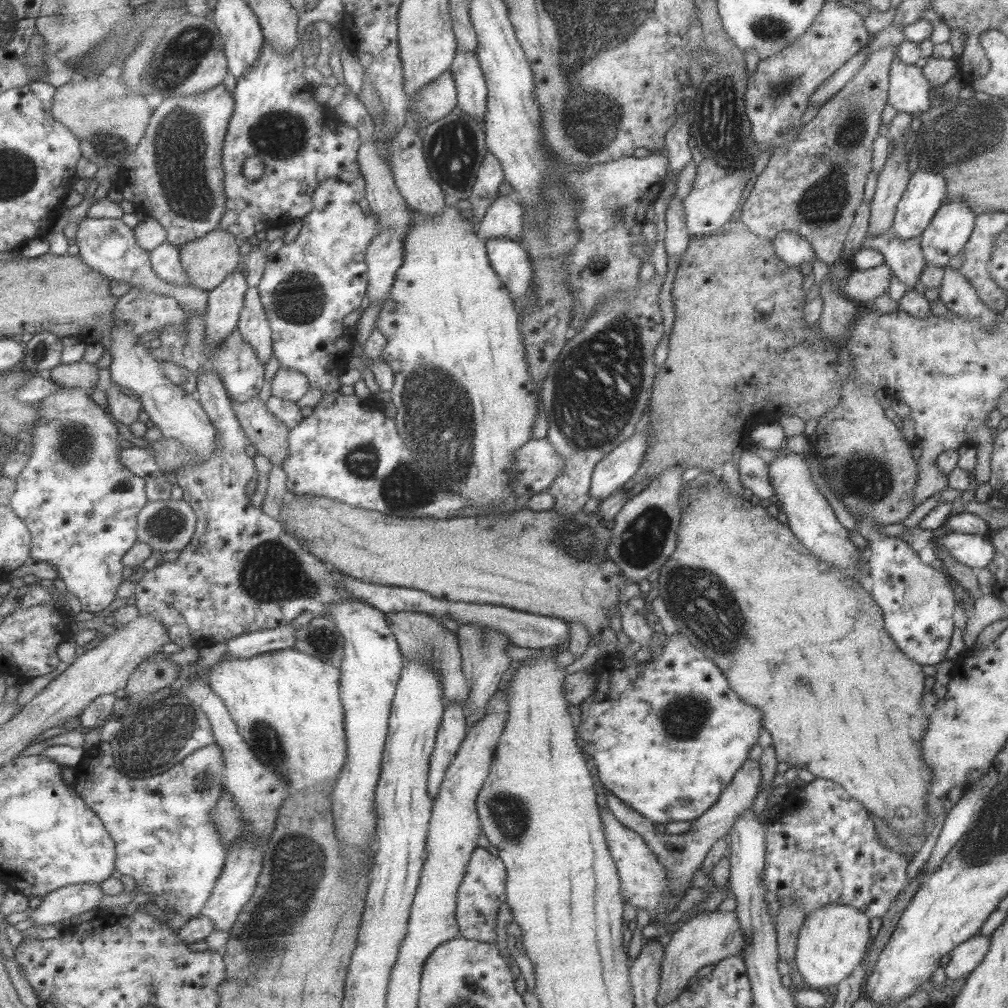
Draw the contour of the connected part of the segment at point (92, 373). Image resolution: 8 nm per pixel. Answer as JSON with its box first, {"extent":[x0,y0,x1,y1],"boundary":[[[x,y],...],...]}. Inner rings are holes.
{"extent":[51,362,99,388],"boundary":[[[90,362],[60,364],[51,371],[51,378],[63,387],[93,388],[99,382],[99,367]]]}

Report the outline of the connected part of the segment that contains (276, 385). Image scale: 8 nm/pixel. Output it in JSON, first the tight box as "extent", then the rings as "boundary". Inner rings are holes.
{"extent":[272,367,310,403],"boundary":[[[281,367],[272,380],[273,396],[297,403],[310,389],[310,380],[303,372]]]}

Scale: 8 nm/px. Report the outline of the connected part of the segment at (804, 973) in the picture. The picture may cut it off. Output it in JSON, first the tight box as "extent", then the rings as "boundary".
{"extent":[794,903,869,988],"boundary":[[[831,903],[806,914],[798,930],[794,961],[807,988],[826,988],[842,981],[863,958],[869,940],[869,918],[852,906]]]}

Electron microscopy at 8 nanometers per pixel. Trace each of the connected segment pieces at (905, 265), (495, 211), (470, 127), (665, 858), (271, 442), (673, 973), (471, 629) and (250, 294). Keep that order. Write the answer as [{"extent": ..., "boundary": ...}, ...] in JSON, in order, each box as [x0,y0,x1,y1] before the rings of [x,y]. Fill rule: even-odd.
[{"extent":[856,228,926,292],"boundary":[[[891,228],[878,235],[871,236],[866,234],[863,237],[863,240],[860,240],[859,246],[856,250],[858,251],[861,248],[878,250],[883,255],[884,266],[889,267],[889,271],[891,271],[893,277],[897,278],[899,282],[903,282],[903,284],[905,284],[907,292],[914,291],[914,285],[919,282],[919,278],[926,266],[919,237],[913,237],[905,240],[899,238]]]},{"extent":[477,196,525,241],"boundary":[[[499,196],[487,209],[477,228],[484,240],[490,238],[512,238],[522,241],[525,208],[517,197]]]},{"extent":[422,106,489,204],"boundary":[[[457,106],[445,118],[428,126],[422,135],[424,155],[432,177],[447,194],[446,202],[453,204],[457,200],[468,200],[472,195],[478,170],[482,168],[484,158],[489,152],[484,122]]]},{"extent":[602,759,761,926],"boundary":[[[748,759],[735,772],[731,783],[723,788],[723,791],[719,794],[719,798],[717,798],[717,802],[715,802],[709,810],[703,812],[699,818],[690,821],[691,825],[687,831],[680,834],[669,834],[658,832],[653,828],[653,822],[647,821],[647,818],[643,818],[641,814],[637,814],[635,810],[626,806],[624,802],[621,802],[612,792],[603,789],[605,797],[602,805],[606,805],[607,808],[609,808],[611,814],[615,816],[615,819],[617,819],[619,823],[622,823],[623,826],[630,827],[632,831],[635,831],[641,836],[647,848],[655,855],[658,863],[664,868],[665,877],[669,879],[668,901],[665,901],[664,905],[661,905],[656,913],[650,915],[649,923],[651,922],[657,926],[667,925],[663,922],[663,917],[665,914],[673,912],[680,898],[682,898],[684,891],[691,886],[691,877],[695,874],[695,870],[700,868],[700,864],[707,852],[709,852],[711,844],[717,842],[718,838],[725,837],[729,834],[730,828],[733,823],[735,823],[735,819],[737,819],[743,811],[750,808],[753,799],[760,790],[761,771],[759,771],[759,764],[755,760]]]},{"extent":[234,399,290,467],"boundary":[[[261,399],[245,403],[234,402],[234,410],[257,453],[265,456],[273,465],[283,467],[290,455],[289,428],[272,414]]]},{"extent":[655,910,745,1007],"boundary":[[[715,910],[689,919],[672,932],[669,942],[664,947],[655,1004],[659,1007],[675,1000],[683,989],[689,986],[699,968],[715,964],[726,956],[739,955],[745,945],[740,924],[733,911]]]},{"extent":[455,624,513,729],"boundary":[[[478,624],[457,625],[459,627],[456,627],[455,631],[462,650],[463,668],[472,688],[466,709],[466,717],[470,729],[475,721],[482,719],[486,715],[486,704],[498,692],[499,684],[501,684],[505,672],[511,668],[511,656],[507,652],[507,646],[513,642],[506,632],[501,632],[500,630],[487,629]]]},{"extent":[239,287,275,365],"boundary":[[[258,287],[250,288],[247,292],[246,307],[242,314],[239,332],[256,348],[264,365],[275,355],[273,330]]]}]

